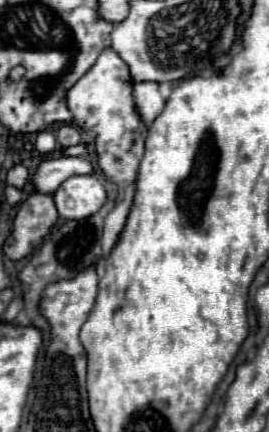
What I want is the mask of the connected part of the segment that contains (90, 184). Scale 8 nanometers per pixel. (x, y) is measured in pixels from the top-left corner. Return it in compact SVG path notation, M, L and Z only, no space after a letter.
M70 176L54 192L54 204L62 218L84 220L96 214L106 202L106 192L94 176Z

